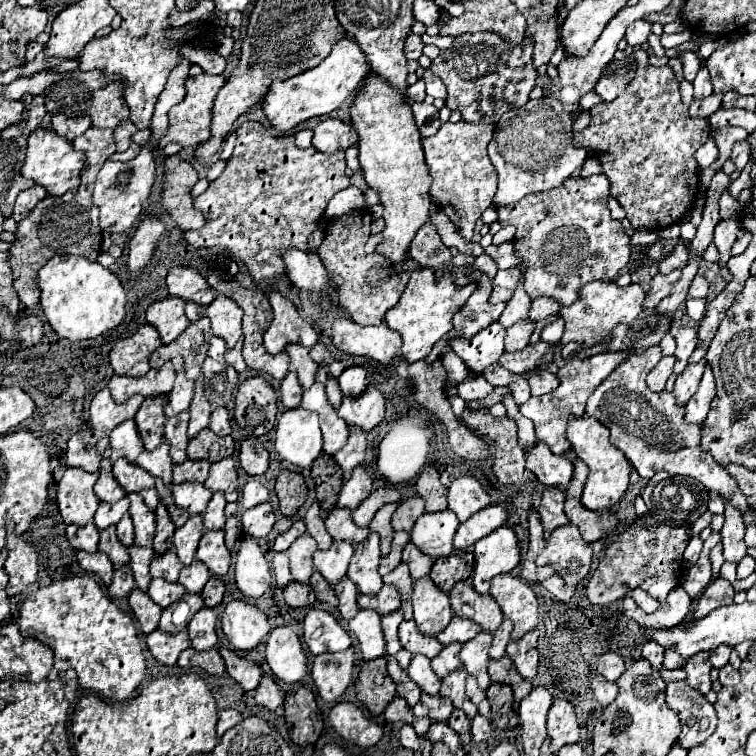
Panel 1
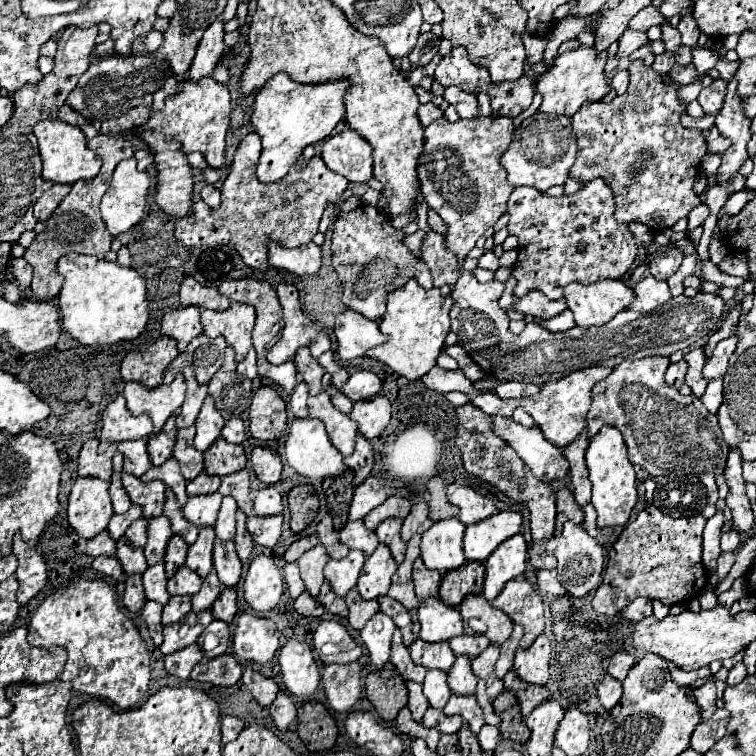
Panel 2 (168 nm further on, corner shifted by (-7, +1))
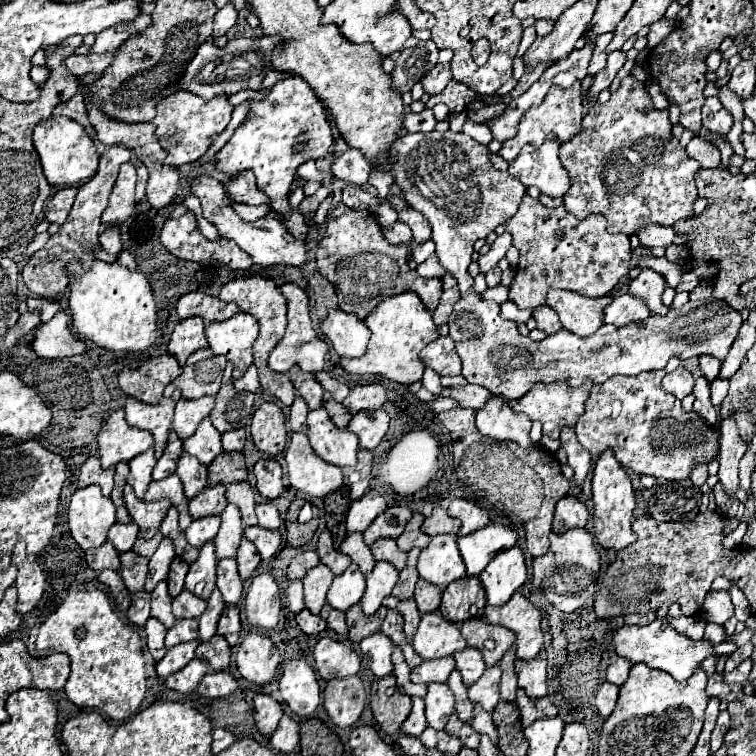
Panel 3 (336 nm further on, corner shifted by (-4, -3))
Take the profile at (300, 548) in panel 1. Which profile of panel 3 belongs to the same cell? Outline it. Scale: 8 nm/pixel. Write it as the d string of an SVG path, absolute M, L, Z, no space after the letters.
M318 564L306 572L302 578L304 582L304 604L310 608L314 614L320 612L320 608L326 604L326 592L332 584L334 574L326 564Z

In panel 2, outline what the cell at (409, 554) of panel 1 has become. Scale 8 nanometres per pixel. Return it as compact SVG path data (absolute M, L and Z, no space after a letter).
M419 558L413 566L413 584L415 584L415 592L419 600L437 596L439 584L441 584L441 574L437 574L435 570L427 570L423 560Z

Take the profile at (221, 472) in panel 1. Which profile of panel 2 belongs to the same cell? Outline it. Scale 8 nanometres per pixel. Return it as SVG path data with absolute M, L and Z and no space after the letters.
M239 470L237 474L225 476L223 482L221 482L221 490L219 490L223 496L233 496L237 500L237 504L239 504L239 510L243 510L245 516L253 516L255 514L253 512L253 500L249 496L249 492L251 492L249 480L251 480L249 472L247 470Z

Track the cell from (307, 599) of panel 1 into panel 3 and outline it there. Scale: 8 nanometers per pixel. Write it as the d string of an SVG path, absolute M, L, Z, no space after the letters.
M304 608L296 614L296 622L302 628L302 632L308 636L316 636L326 628L326 620L322 620L318 614L312 614L308 608Z

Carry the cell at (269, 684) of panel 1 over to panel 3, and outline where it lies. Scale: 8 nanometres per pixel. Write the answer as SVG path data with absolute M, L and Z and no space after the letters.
M284 714L278 722L278 730L274 730L274 734L270 736L270 744L280 750L280 752L292 752L298 748L300 736L298 736L298 722L294 722L288 714Z

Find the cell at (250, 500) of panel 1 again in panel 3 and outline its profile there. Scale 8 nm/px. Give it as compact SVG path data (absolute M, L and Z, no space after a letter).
M262 502L256 504L256 516L258 516L258 526L276 530L280 526L280 514L272 502Z

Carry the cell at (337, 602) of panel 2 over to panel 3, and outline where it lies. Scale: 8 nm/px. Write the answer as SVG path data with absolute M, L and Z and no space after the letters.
M326 604L326 606L322 608L320 616L328 622L328 628L330 628L330 630L334 630L334 632L338 632L338 634L342 634L342 636L348 634L348 626L346 626L346 616L344 616L344 612L338 612L338 610L334 610L332 606Z

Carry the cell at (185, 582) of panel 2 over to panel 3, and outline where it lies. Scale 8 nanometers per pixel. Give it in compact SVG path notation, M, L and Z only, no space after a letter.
M186 588L182 590L182 594L178 594L178 598L172 600L172 612L176 618L198 618L198 614L202 614L204 608L206 600L190 594Z

